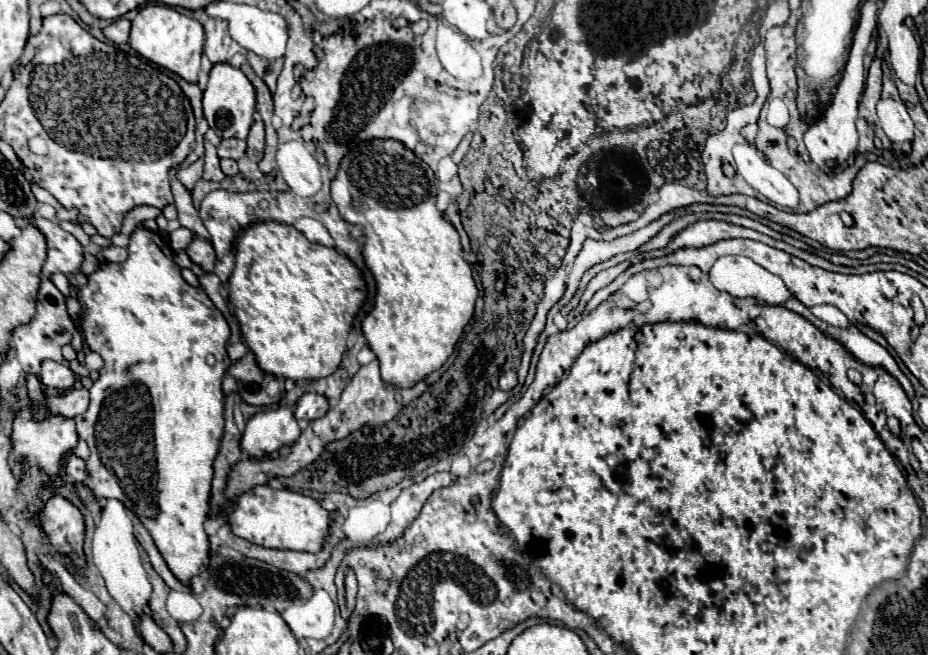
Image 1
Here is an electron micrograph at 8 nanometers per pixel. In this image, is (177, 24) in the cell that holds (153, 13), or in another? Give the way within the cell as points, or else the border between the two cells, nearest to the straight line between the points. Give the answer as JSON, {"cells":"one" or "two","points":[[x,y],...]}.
{"cells":"one","points":[[167,13]]}

